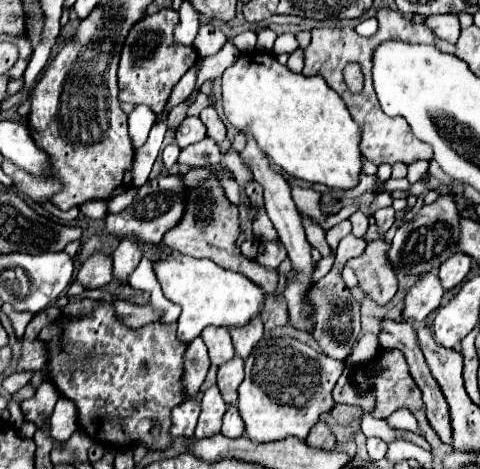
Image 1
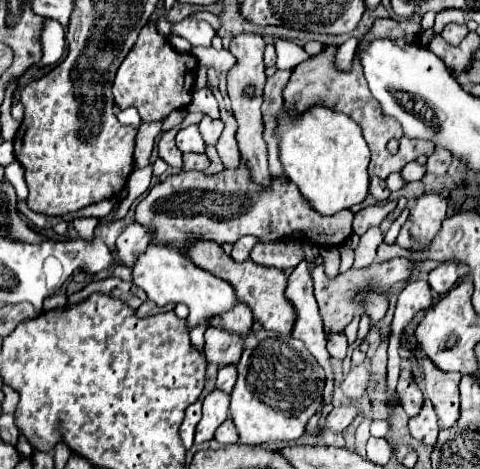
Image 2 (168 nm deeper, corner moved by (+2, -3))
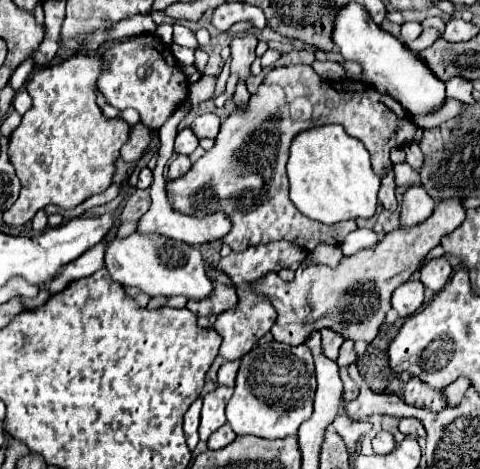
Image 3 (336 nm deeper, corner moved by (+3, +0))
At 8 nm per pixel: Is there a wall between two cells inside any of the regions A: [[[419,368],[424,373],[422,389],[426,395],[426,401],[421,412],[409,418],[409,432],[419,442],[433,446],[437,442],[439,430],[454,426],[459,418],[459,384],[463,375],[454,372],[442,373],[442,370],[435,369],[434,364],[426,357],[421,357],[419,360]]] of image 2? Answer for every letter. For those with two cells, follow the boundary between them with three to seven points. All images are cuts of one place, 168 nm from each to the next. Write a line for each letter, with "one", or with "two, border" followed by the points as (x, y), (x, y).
A: two, border (426, 400), (430, 402), (438, 418), (438, 425), (441, 428)

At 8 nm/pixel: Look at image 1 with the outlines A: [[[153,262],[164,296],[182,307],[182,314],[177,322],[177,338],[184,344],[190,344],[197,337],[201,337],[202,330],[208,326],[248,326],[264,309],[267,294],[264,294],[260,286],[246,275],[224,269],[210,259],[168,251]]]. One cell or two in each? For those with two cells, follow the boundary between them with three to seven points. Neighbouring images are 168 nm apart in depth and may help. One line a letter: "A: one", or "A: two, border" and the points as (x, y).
A: one

